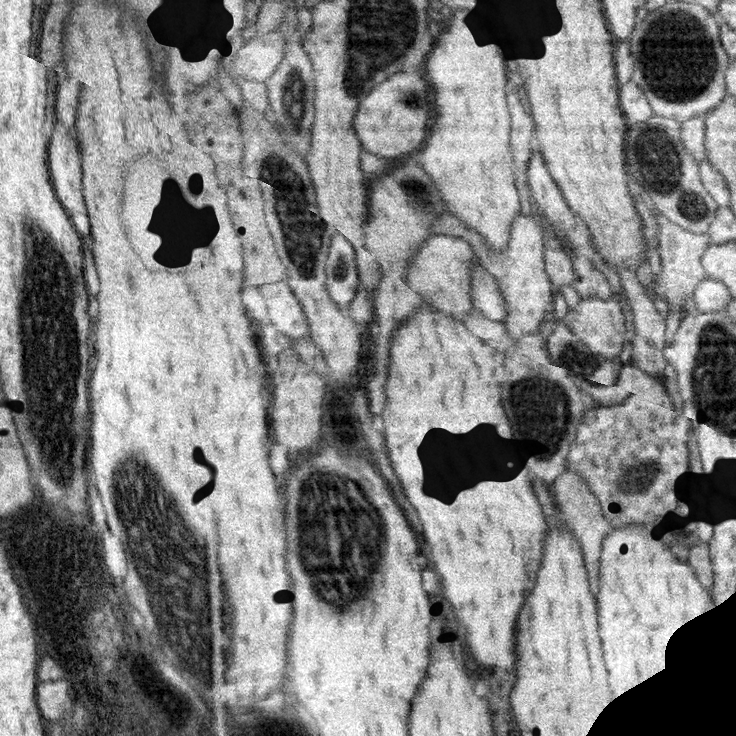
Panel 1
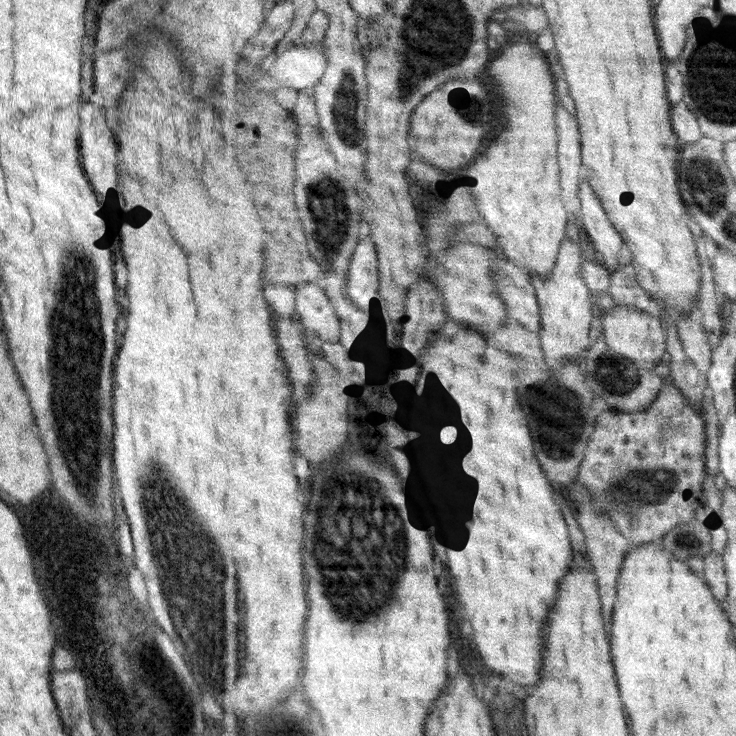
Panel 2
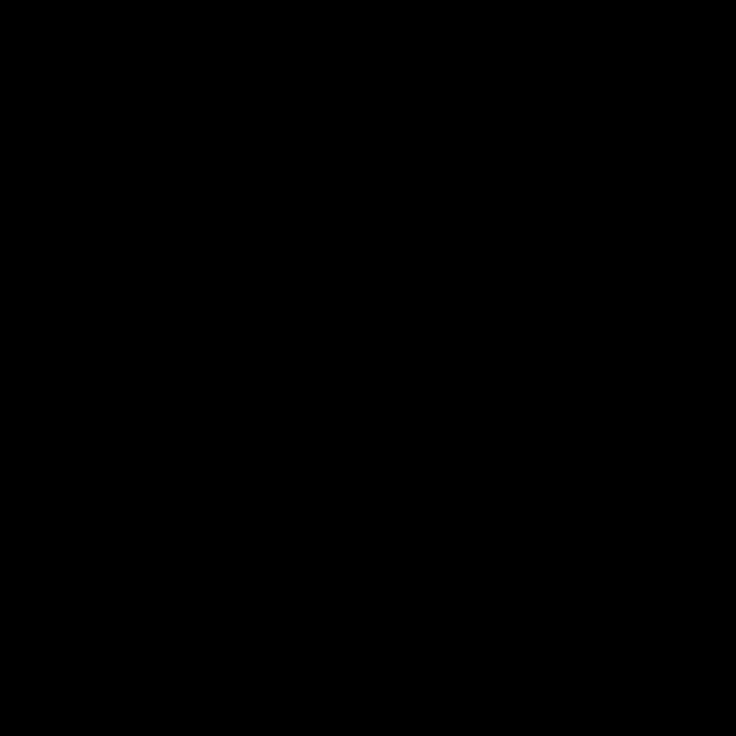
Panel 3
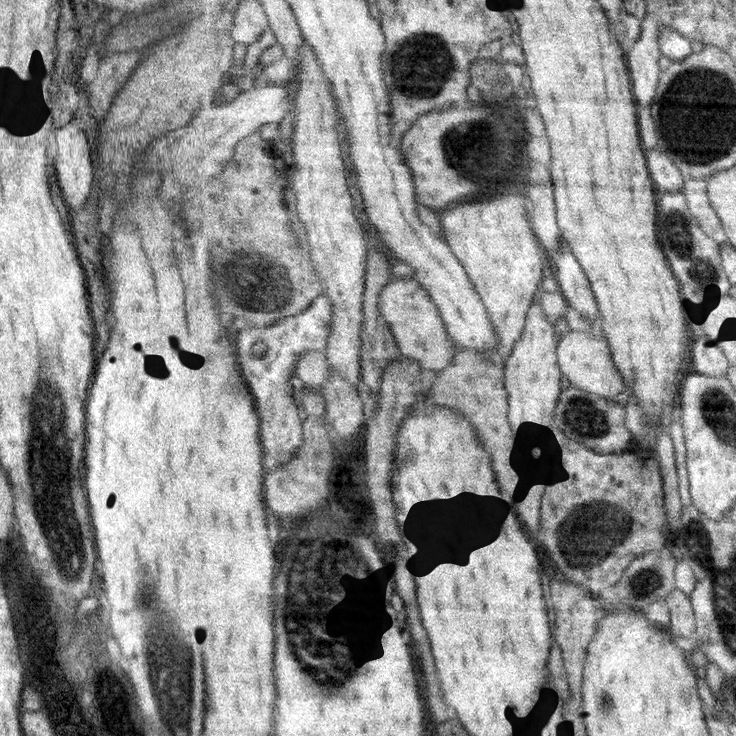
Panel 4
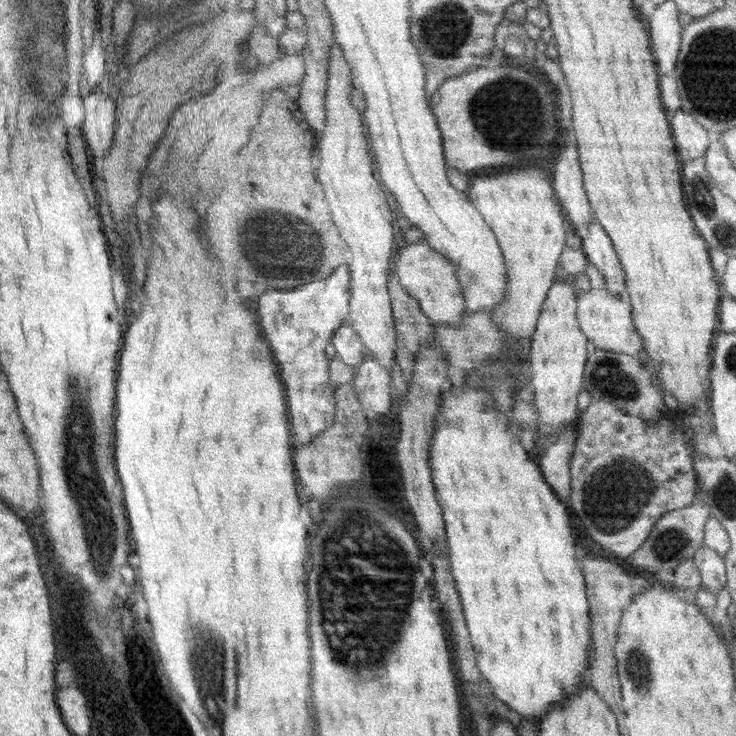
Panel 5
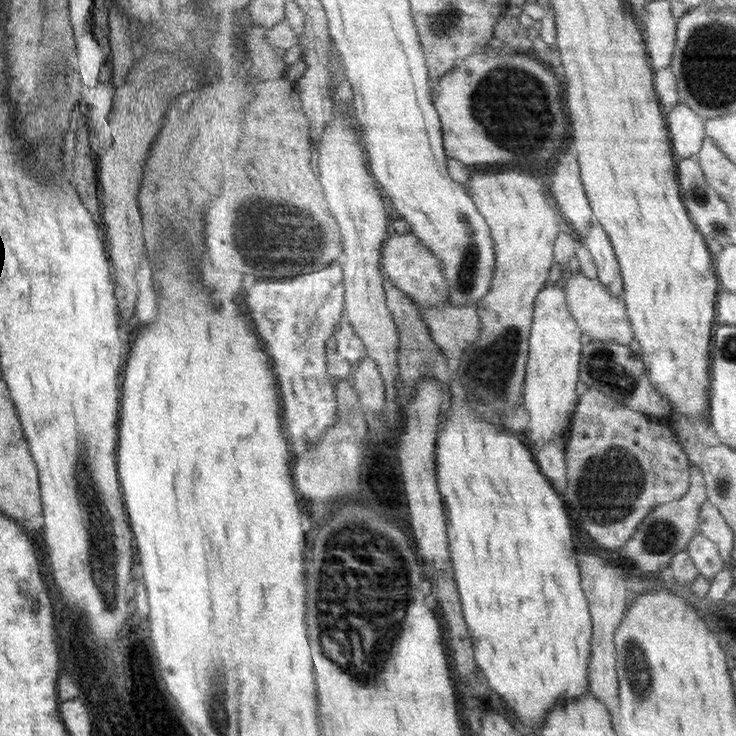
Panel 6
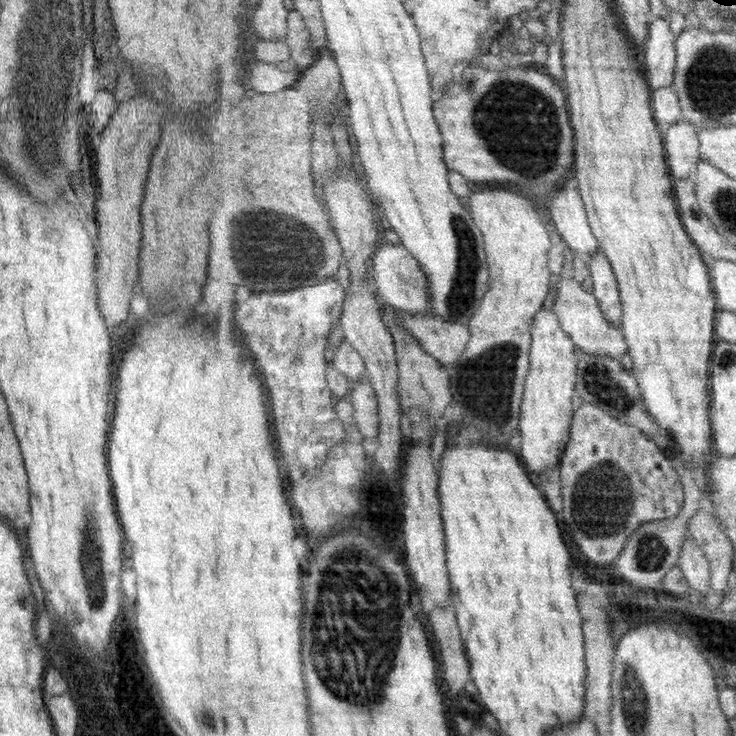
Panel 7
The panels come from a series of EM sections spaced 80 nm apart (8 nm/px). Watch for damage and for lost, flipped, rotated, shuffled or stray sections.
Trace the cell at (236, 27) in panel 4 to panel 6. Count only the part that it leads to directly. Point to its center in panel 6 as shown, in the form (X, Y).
(268, 9)

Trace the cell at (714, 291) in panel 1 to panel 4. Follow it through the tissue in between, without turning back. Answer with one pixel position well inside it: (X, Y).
(708, 359)

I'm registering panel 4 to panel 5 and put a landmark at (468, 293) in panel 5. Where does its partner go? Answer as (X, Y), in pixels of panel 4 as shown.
(441, 330)

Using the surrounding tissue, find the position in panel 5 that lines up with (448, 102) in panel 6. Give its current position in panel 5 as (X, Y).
(451, 111)

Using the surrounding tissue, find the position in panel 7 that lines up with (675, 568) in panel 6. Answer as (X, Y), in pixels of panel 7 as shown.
(669, 585)

